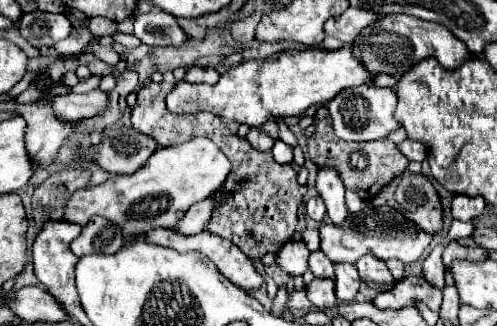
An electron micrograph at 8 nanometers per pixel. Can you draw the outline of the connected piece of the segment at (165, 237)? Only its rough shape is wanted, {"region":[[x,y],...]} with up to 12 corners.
{"region":[[154,229],[146,241],[186,253],[200,251],[244,291],[264,277],[232,241]]}

